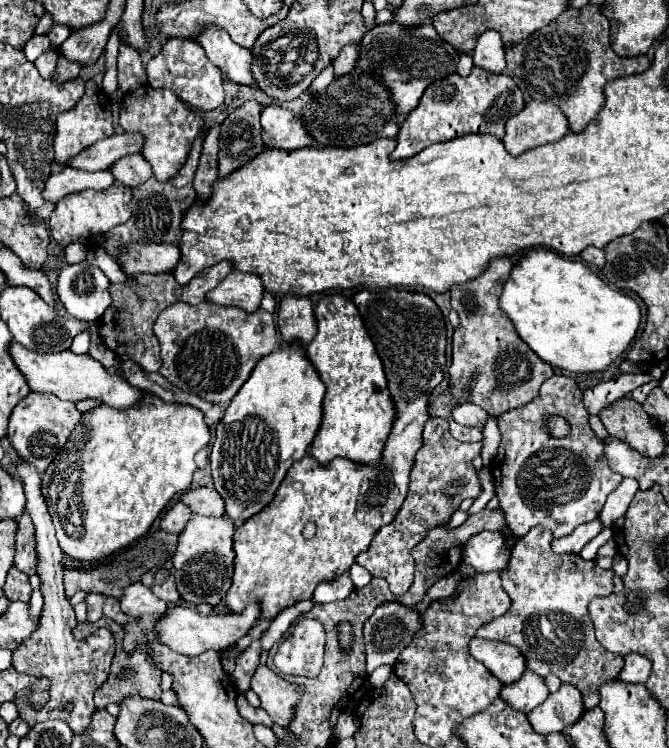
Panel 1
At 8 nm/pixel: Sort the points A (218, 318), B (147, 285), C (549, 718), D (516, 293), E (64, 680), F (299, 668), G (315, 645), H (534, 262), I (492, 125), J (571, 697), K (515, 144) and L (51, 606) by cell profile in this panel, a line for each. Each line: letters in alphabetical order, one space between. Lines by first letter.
A
B
C J
D H
E L
F G
I
K

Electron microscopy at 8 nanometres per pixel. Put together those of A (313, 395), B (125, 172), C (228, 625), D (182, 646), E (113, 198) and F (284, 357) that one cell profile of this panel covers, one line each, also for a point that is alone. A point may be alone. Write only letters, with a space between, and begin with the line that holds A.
A F
B
C D
E

